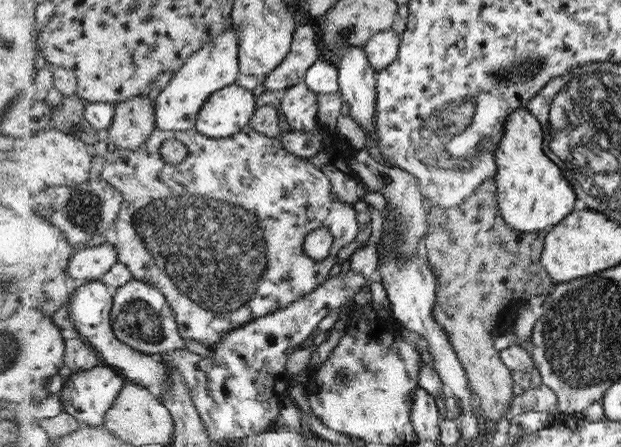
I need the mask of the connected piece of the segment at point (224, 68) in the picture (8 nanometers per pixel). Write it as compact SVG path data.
M232 24L225 34L206 44L187 61L183 69L174 73L170 84L162 90L157 99L158 128L167 131L195 129L203 107L207 105L214 94L237 82L239 74L242 73L239 55L238 26Z

